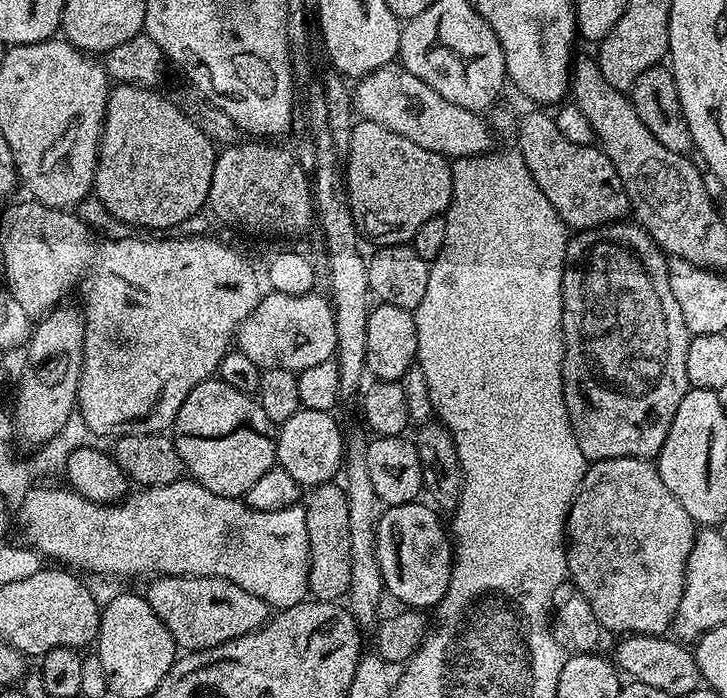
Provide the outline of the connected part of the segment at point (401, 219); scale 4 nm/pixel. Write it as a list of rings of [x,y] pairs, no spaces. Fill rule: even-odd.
[[[357,119],[353,126],[353,137],[350,138],[349,150],[346,153],[346,195],[347,206],[352,210],[352,218],[359,231],[373,240],[373,245],[408,244],[418,234],[422,222],[430,218],[444,216],[452,201],[452,164],[449,157],[434,154],[423,146],[414,146],[410,138],[378,126],[378,122]]]

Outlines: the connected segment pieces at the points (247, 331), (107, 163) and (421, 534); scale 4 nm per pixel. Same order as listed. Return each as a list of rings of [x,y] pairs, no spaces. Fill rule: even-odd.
[[[271,290],[260,297],[258,306],[241,322],[234,337],[235,347],[261,368],[281,368],[299,373],[336,354],[335,314],[331,303],[315,291],[291,296]]]
[[[116,84],[115,87],[113,87],[108,93],[108,108],[104,112],[104,130],[100,134],[100,161],[98,161],[98,163],[96,164],[96,183],[94,185],[94,196],[97,196],[97,198],[100,199],[102,203],[104,203],[105,210],[108,211],[114,219],[121,220],[121,222],[124,224],[133,224],[133,226],[136,227],[133,229],[144,230],[140,228],[166,228],[166,230],[172,230],[176,224],[186,221],[186,219],[190,218],[196,213],[199,213],[201,209],[203,209],[205,205],[207,205],[208,195],[210,194],[211,178],[214,175],[214,166],[215,160],[217,158],[217,153],[217,145],[211,140],[209,136],[207,136],[206,134],[202,134],[202,130],[196,124],[195,119],[193,119],[193,117],[189,115],[189,113],[187,116],[187,114],[184,113],[178,105],[171,104],[171,102],[168,101],[162,93],[160,93],[160,90],[157,90],[156,88],[143,88],[142,86],[138,86],[137,84]]]
[[[424,502],[394,504],[385,507],[376,522],[376,557],[387,595],[401,600],[402,605],[412,610],[435,609],[450,586],[454,549],[445,521],[443,524],[436,515],[437,509]]]

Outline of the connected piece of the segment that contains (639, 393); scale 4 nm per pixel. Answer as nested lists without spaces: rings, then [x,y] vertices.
[[[617,222],[614,224],[603,224],[601,228],[586,228],[577,231],[575,235],[568,241],[568,249],[566,250],[566,258],[564,259],[564,277],[562,278],[562,330],[564,331],[564,401],[566,402],[566,410],[568,411],[568,421],[574,430],[574,438],[578,438],[578,446],[582,450],[582,454],[588,461],[605,460],[606,458],[642,458],[643,460],[652,460],[660,455],[662,446],[666,442],[666,434],[670,434],[670,426],[674,422],[674,414],[678,410],[678,402],[682,402],[682,398],[687,394],[690,387],[686,378],[686,350],[688,349],[688,341],[690,333],[686,322],[682,318],[682,309],[678,307],[678,302],[674,299],[674,294],[670,290],[670,274],[668,273],[669,257],[654,243],[650,238],[650,234],[645,228],[640,227],[639,223]]]

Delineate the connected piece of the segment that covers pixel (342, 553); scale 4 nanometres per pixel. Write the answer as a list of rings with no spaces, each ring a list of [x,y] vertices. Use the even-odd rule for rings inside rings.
[[[339,483],[307,489],[302,500],[308,535],[308,590],[311,599],[336,602],[347,597],[350,586],[350,518],[348,496]]]

